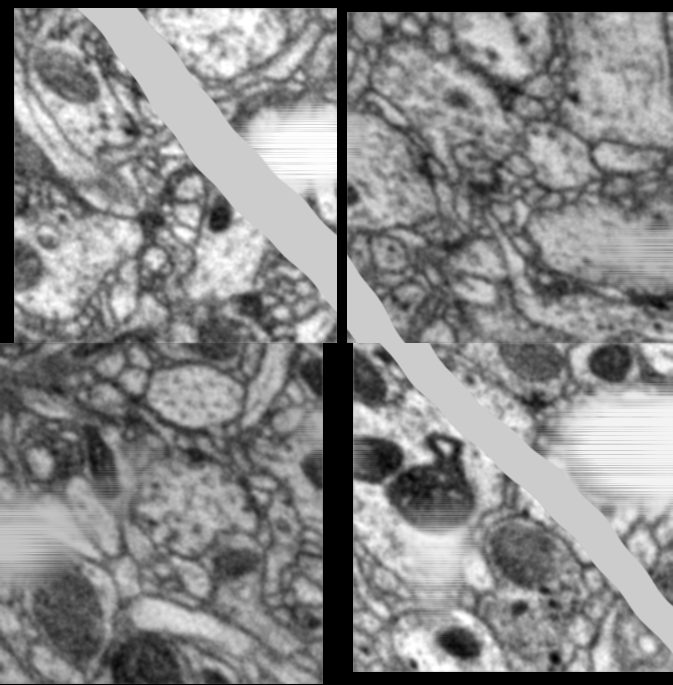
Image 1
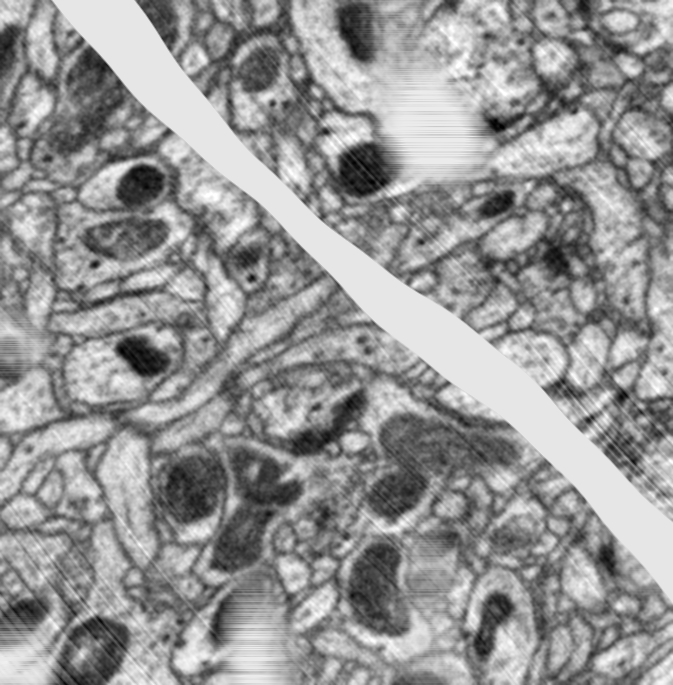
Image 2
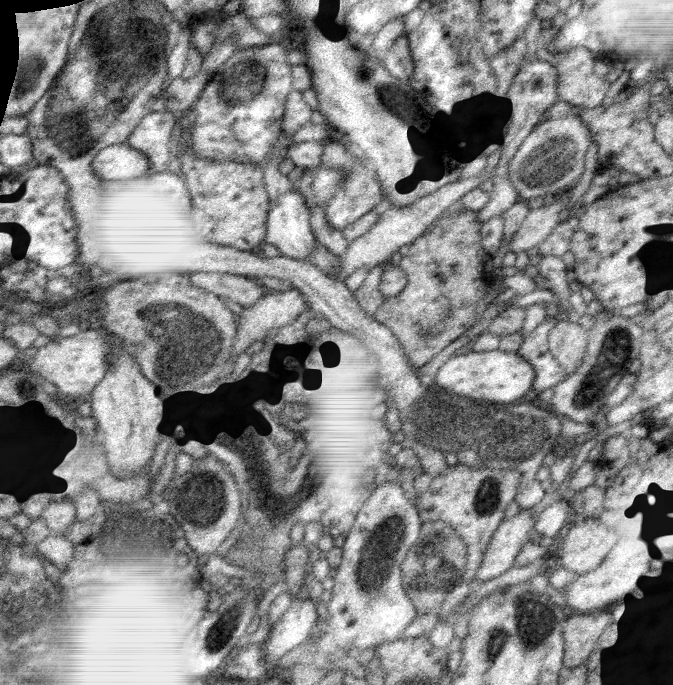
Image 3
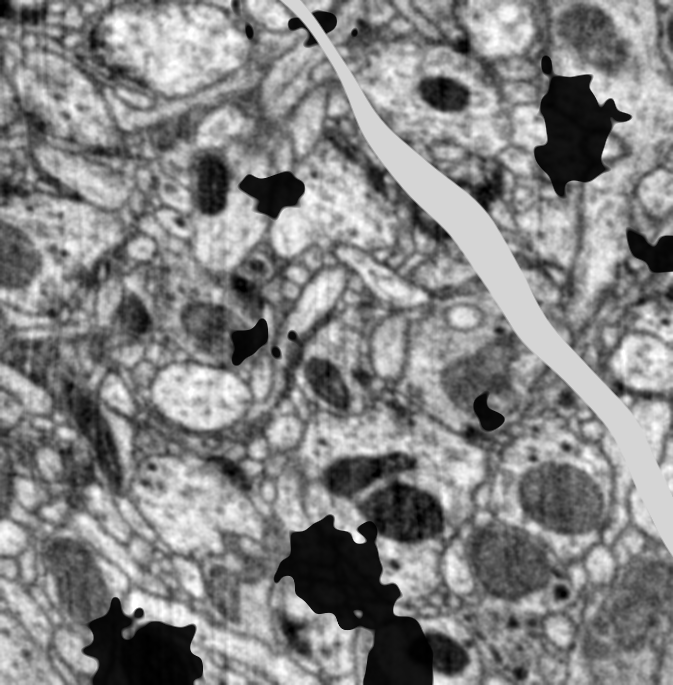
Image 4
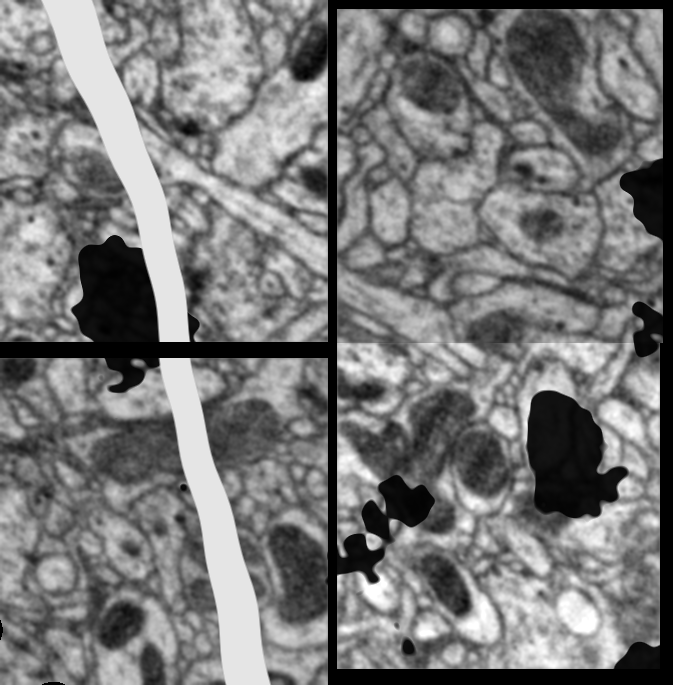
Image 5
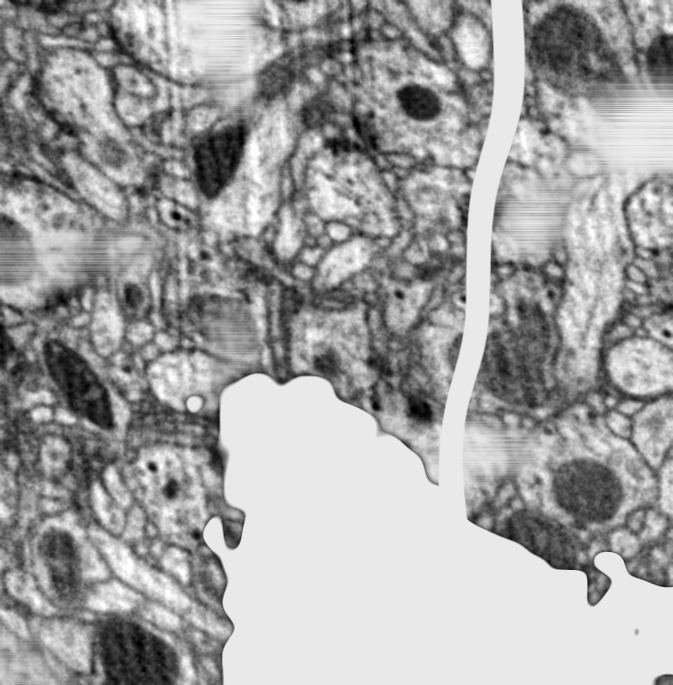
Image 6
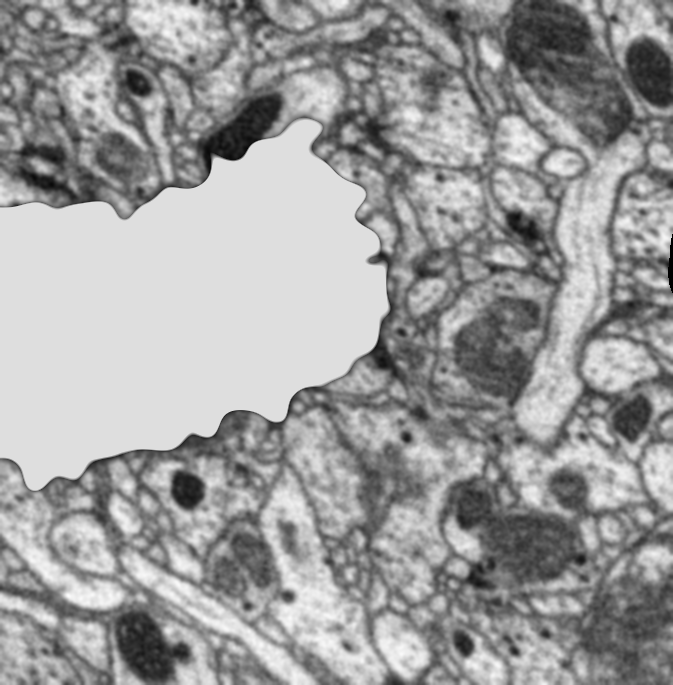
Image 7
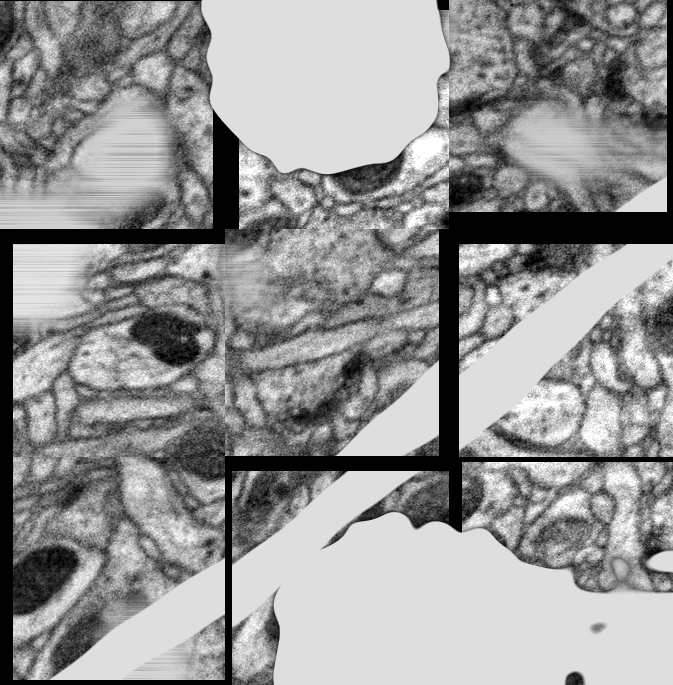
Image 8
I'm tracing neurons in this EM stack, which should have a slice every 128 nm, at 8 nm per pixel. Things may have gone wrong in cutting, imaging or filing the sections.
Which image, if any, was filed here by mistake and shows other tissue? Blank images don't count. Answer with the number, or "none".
none

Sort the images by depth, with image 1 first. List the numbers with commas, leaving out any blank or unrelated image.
1, 4, 6, 7, 3, 5, 2, 8

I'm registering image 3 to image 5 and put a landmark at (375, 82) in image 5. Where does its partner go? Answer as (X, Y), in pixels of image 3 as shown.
(298, 77)

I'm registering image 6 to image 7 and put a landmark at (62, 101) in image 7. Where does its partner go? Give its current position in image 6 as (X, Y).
(52, 100)

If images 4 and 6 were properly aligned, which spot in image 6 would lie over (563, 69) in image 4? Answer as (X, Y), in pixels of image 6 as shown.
(552, 89)

